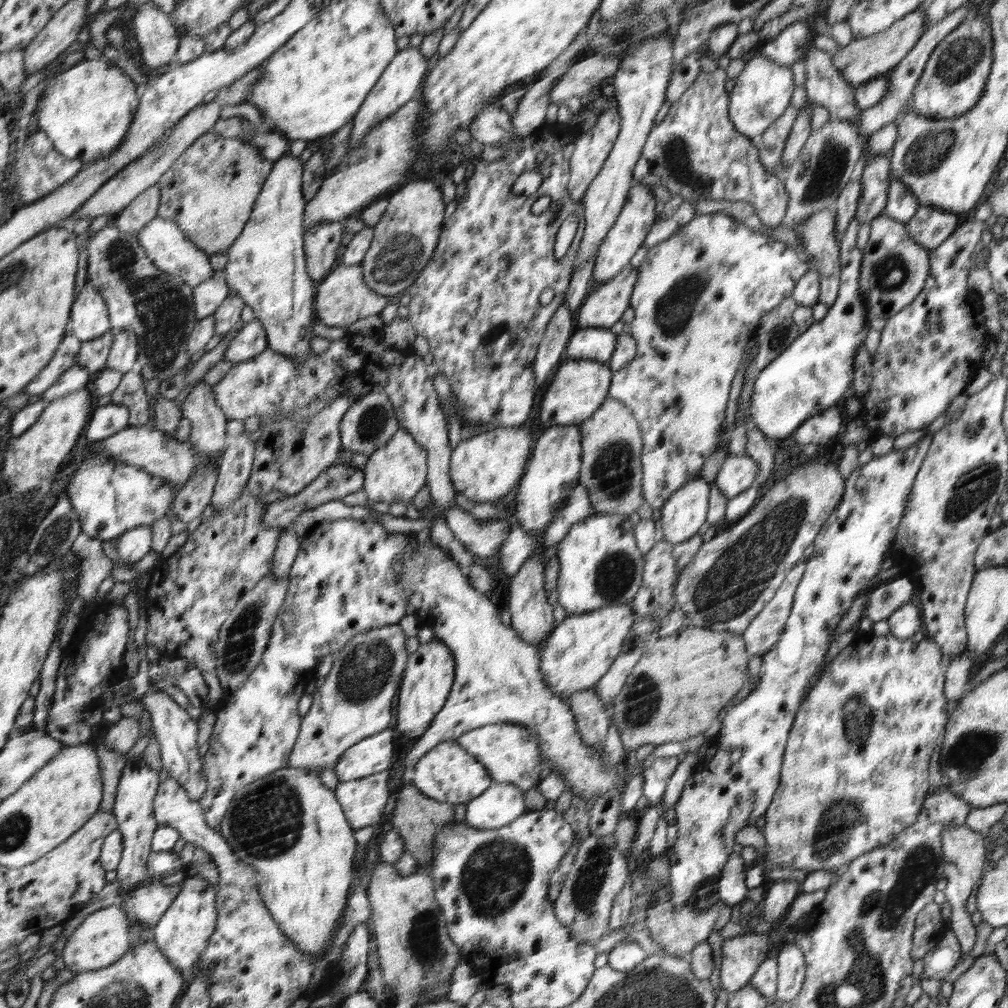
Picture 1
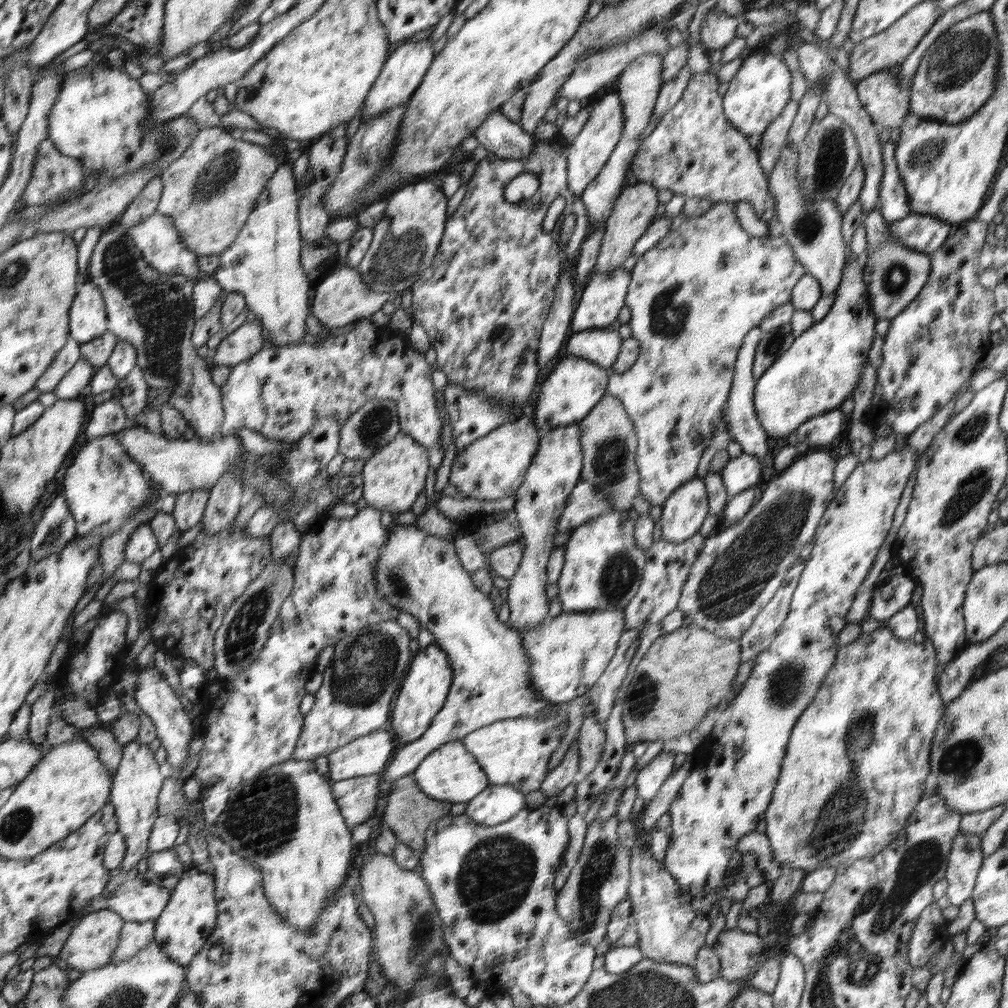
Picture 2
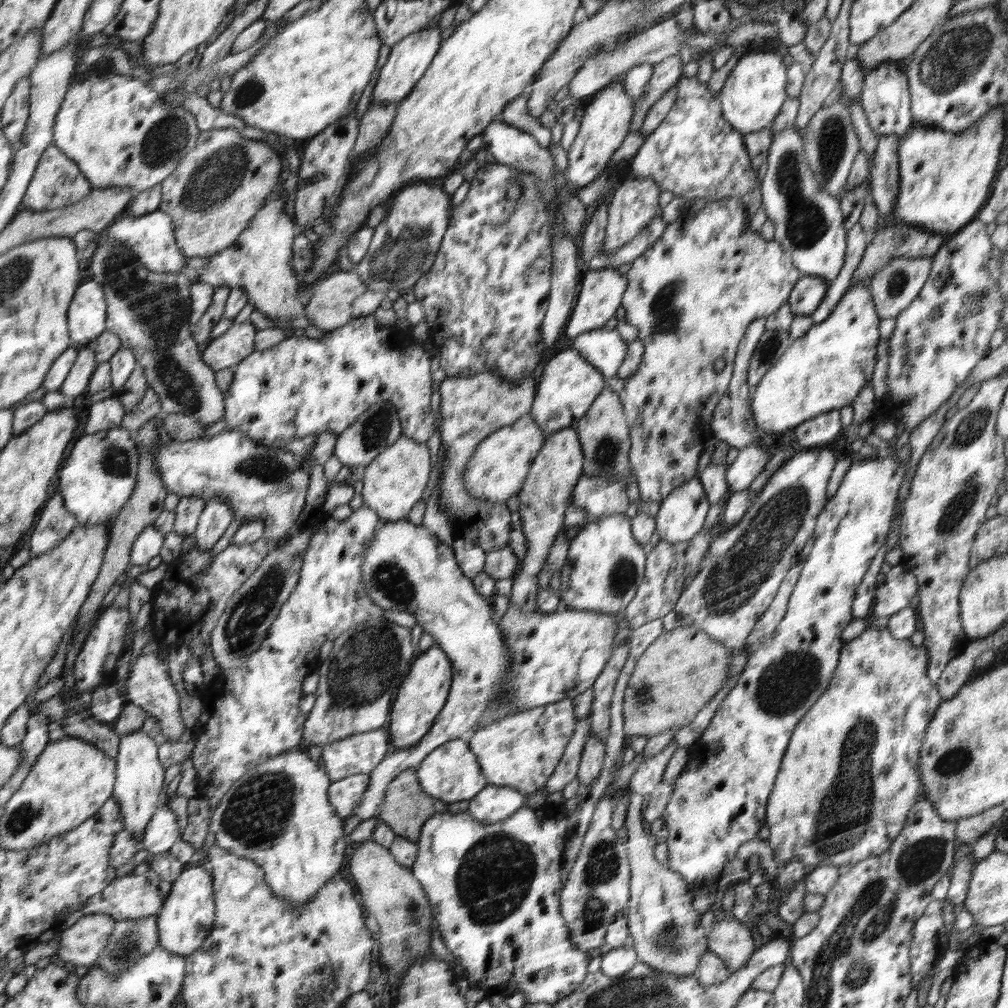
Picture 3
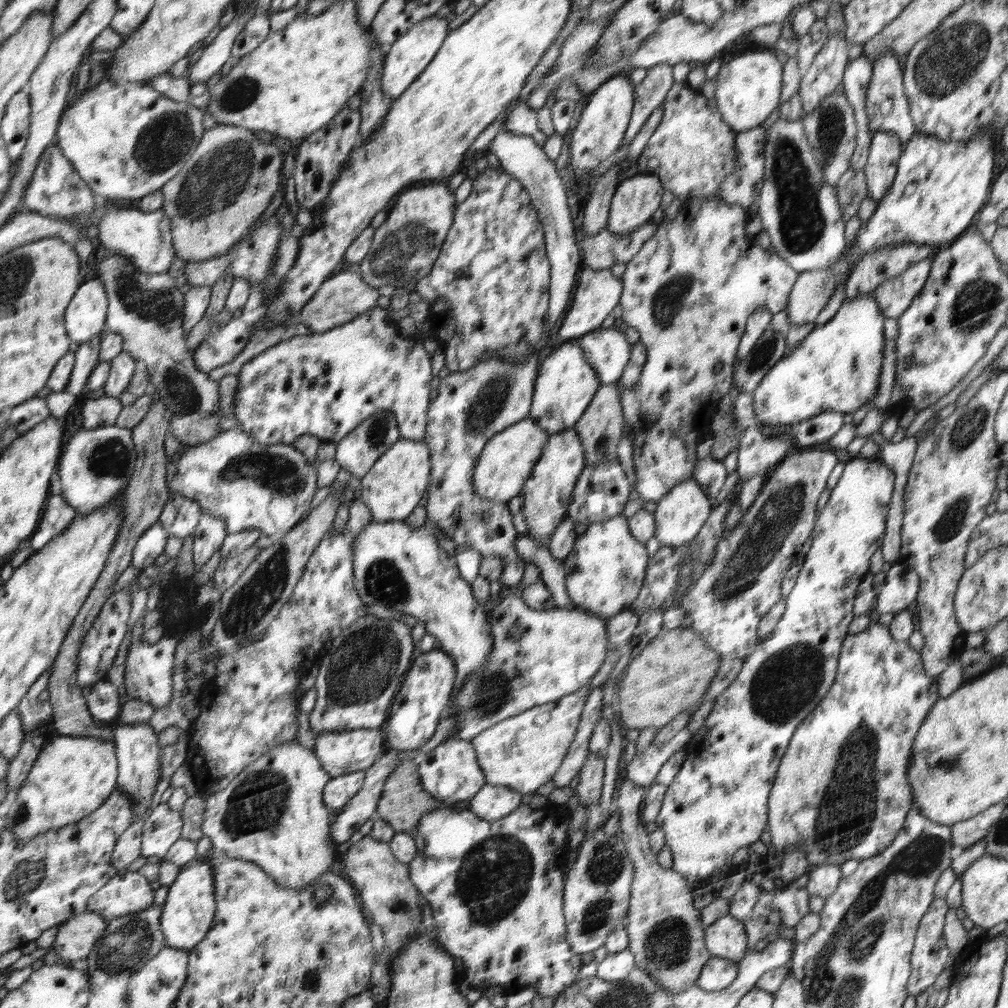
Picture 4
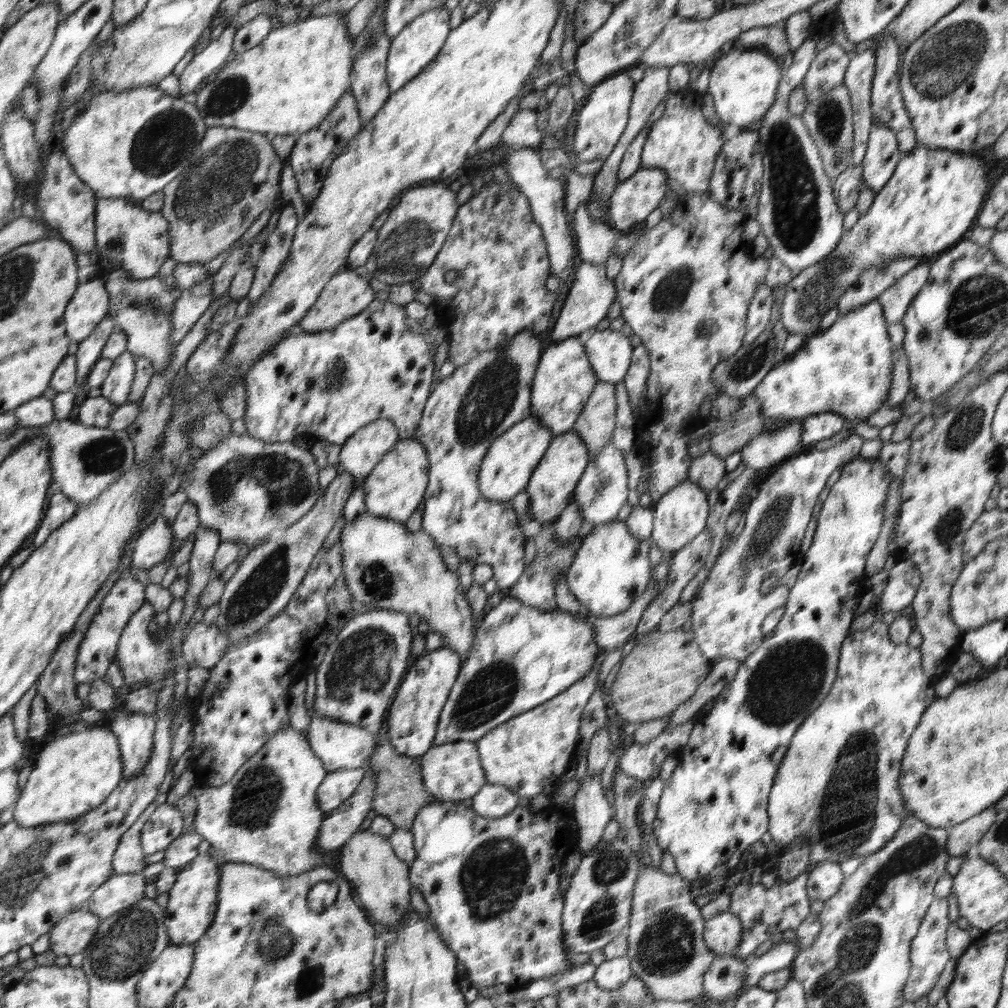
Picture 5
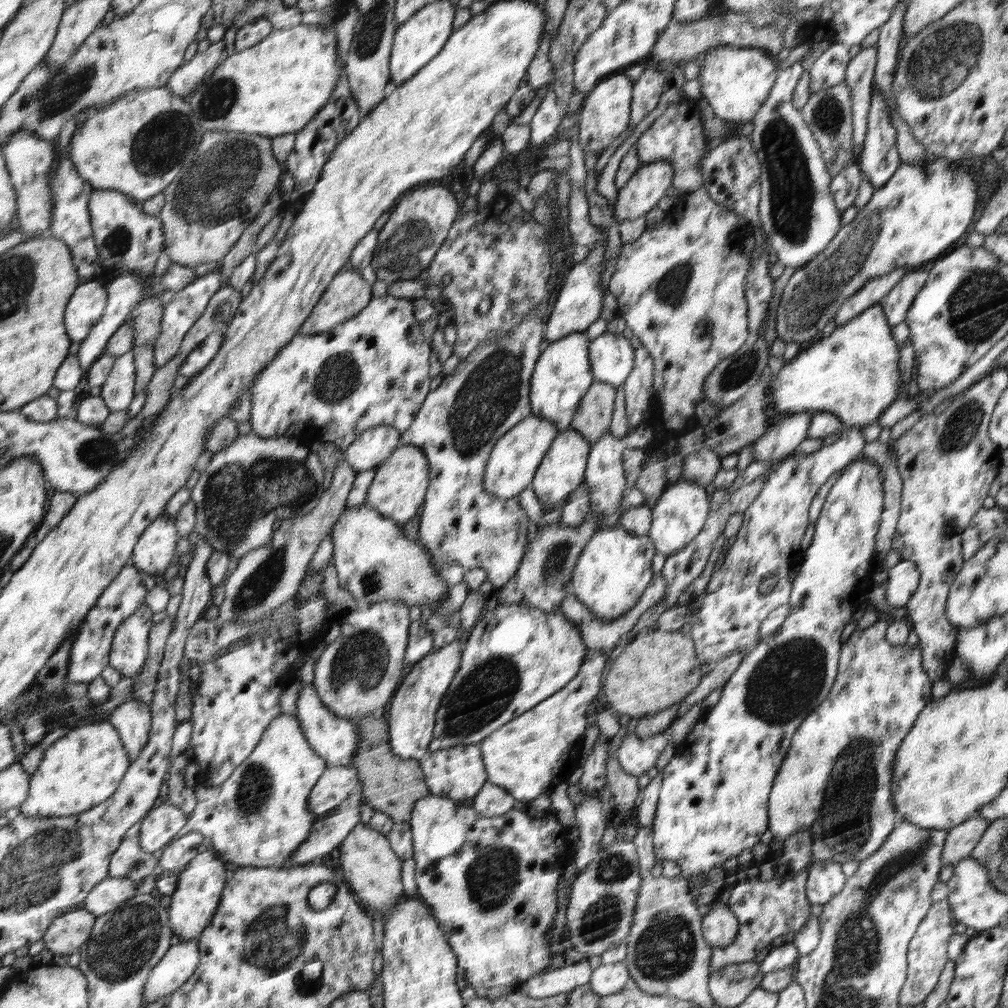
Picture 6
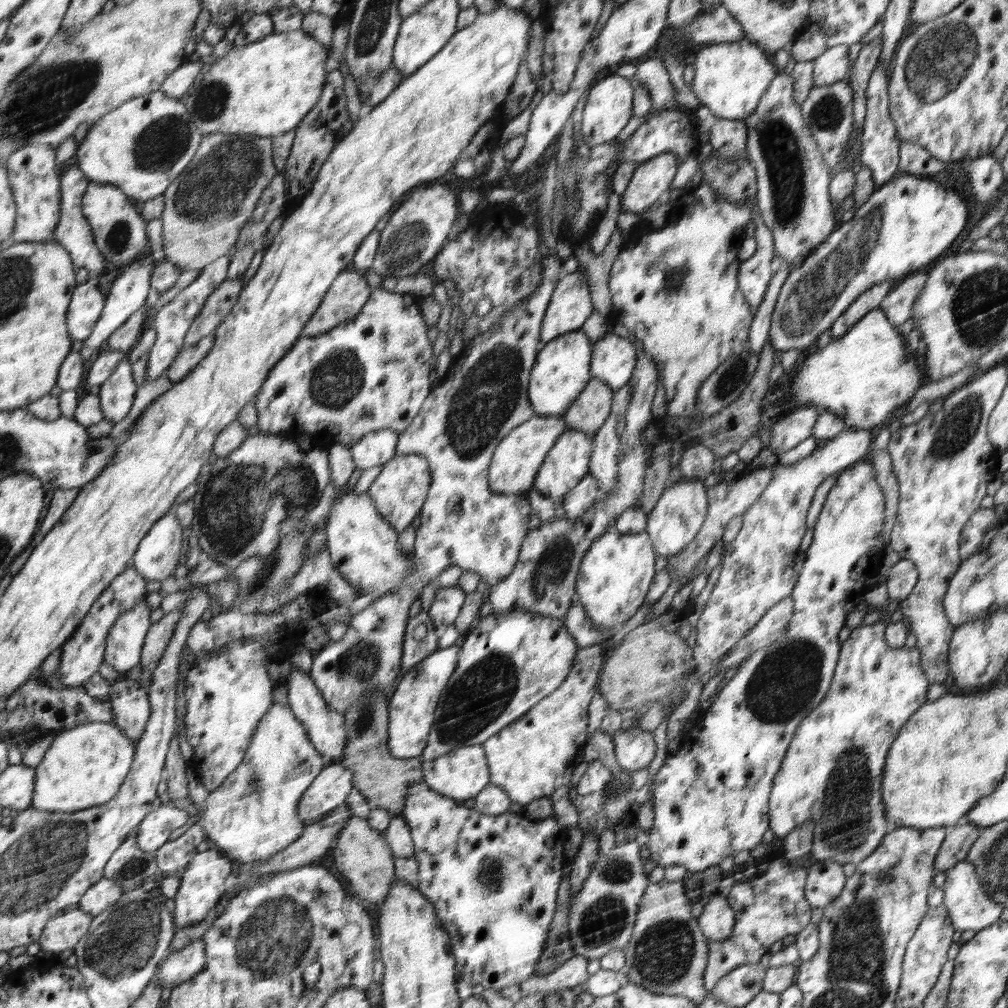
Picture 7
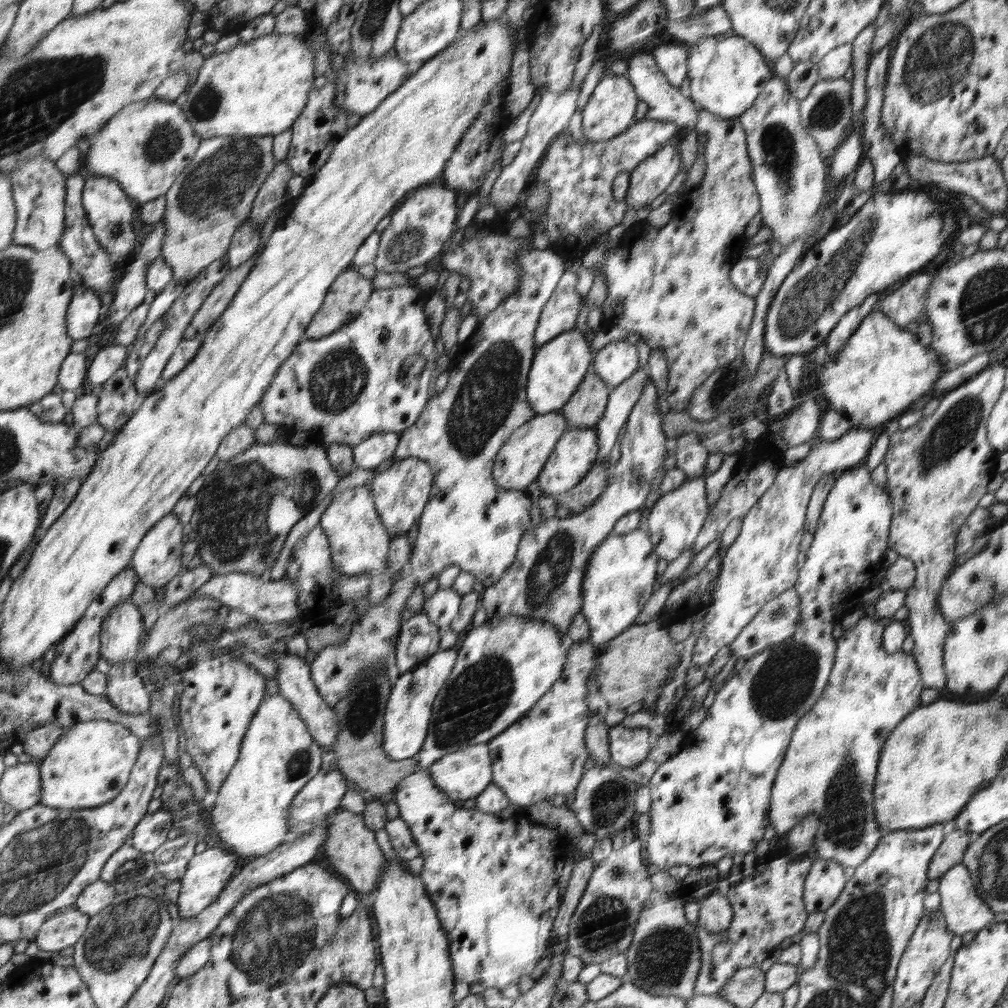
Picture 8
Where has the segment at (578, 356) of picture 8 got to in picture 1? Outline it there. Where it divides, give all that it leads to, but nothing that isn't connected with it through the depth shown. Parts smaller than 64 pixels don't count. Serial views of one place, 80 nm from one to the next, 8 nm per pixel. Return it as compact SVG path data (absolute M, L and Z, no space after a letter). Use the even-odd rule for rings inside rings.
M563 360L554 378L544 388L545 395L540 402L540 422L546 428L554 426L578 425L590 418L600 408L600 404L609 396L613 371L609 363L590 360Z

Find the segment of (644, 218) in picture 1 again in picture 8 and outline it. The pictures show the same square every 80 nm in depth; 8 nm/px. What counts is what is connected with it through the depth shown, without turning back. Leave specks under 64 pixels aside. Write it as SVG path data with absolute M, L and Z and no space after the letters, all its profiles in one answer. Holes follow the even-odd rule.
M674 137L631 171L629 189L624 201L630 209L648 207L656 196L660 196L672 184L678 168L680 158L676 154Z

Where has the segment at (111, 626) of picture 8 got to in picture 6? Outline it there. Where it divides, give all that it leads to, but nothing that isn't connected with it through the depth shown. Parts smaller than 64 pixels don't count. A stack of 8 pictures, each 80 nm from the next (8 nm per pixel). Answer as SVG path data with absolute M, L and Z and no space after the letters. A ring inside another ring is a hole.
M144 604L118 625L109 664L121 672L122 677L134 680L144 669L153 615L152 609Z

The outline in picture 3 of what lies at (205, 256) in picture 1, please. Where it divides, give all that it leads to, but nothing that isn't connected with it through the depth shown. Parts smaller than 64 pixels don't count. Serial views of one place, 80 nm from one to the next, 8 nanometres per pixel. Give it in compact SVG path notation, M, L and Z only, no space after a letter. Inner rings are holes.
M156 209L137 217L133 217L128 213L120 214L105 229L112 241L128 244L136 254L138 261L148 270L169 273L181 271L188 257L177 246L175 230L172 230L172 225L173 218L166 214L165 211Z

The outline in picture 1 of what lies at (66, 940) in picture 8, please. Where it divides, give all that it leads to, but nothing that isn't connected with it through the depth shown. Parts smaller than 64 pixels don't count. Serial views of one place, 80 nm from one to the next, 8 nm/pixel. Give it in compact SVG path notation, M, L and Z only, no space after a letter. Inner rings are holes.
M118 904L90 914L68 941L62 954L61 965L76 973L98 970L113 965L130 950L129 926L129 918Z

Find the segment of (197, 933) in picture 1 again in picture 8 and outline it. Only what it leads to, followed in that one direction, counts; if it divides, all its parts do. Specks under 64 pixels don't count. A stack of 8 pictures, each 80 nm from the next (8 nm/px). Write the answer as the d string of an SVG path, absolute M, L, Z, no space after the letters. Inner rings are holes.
M209 848L202 854L195 854L194 858L188 863L184 876L180 879L181 889L177 900L179 918L188 920L188 918L197 917L217 900L218 896L224 892L226 884L229 884L236 870L236 856L230 854L222 848Z

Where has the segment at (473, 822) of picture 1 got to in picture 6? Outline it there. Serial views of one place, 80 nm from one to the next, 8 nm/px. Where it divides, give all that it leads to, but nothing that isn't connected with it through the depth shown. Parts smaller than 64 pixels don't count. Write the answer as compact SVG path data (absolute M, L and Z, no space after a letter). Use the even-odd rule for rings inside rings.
M487 781L474 797L472 809L478 810L486 818L490 818L509 813L516 805L518 805L516 798L504 788Z

